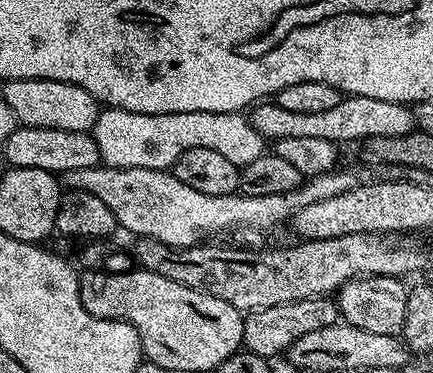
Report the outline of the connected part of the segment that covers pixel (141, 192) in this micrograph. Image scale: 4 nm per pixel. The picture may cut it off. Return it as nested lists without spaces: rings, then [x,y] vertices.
[[[98,165],[91,169],[66,171],[63,183],[66,188],[83,193],[92,193],[115,213],[118,228],[127,230],[133,237],[155,237],[163,245],[172,247],[196,247],[202,241],[209,241],[212,235],[229,235],[234,244],[257,249],[276,227],[292,220],[294,213],[320,199],[335,197],[349,191],[355,185],[347,172],[342,169],[326,171],[324,175],[306,178],[295,191],[279,193],[275,197],[247,197],[240,193],[232,195],[208,195],[183,185],[179,177],[168,170],[127,169],[126,167],[107,167]]]

